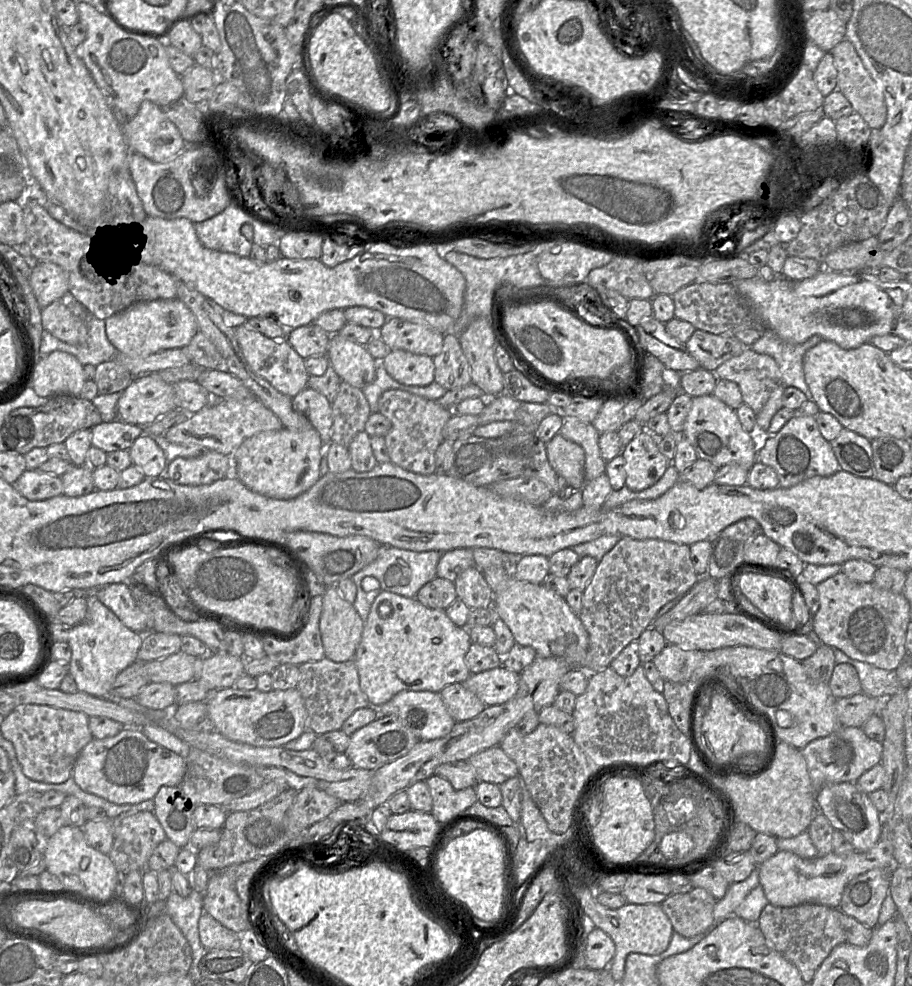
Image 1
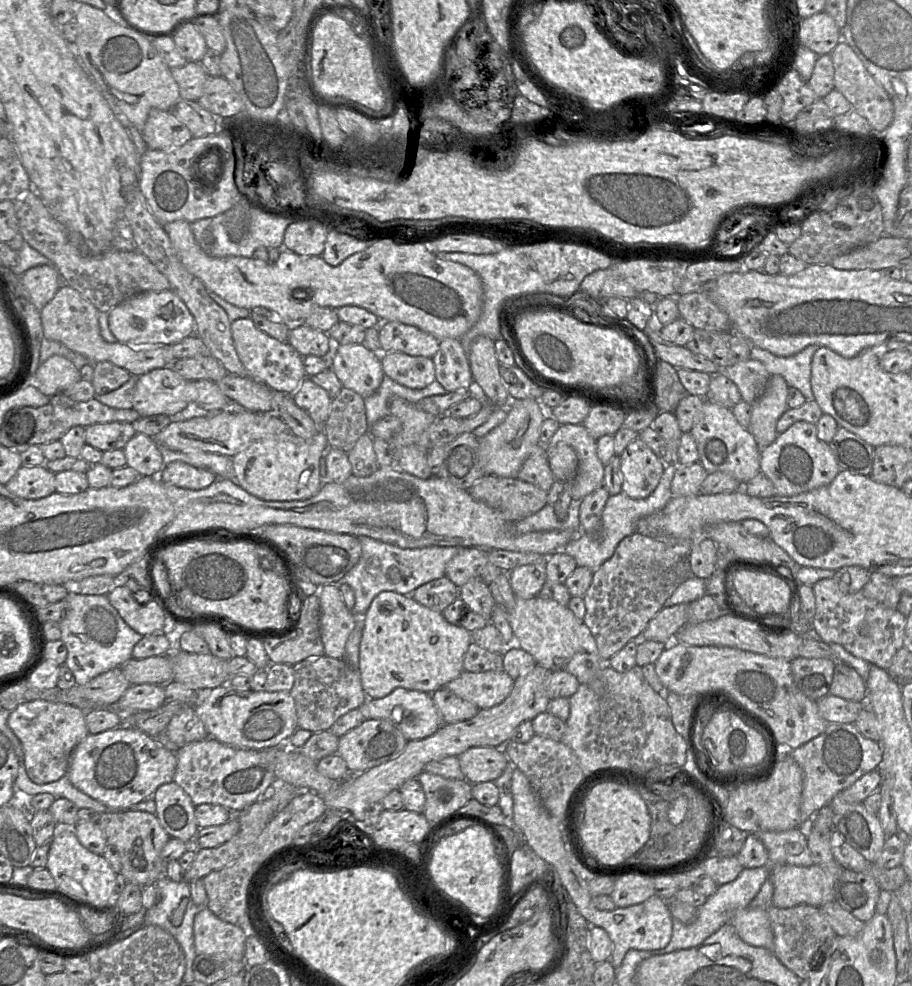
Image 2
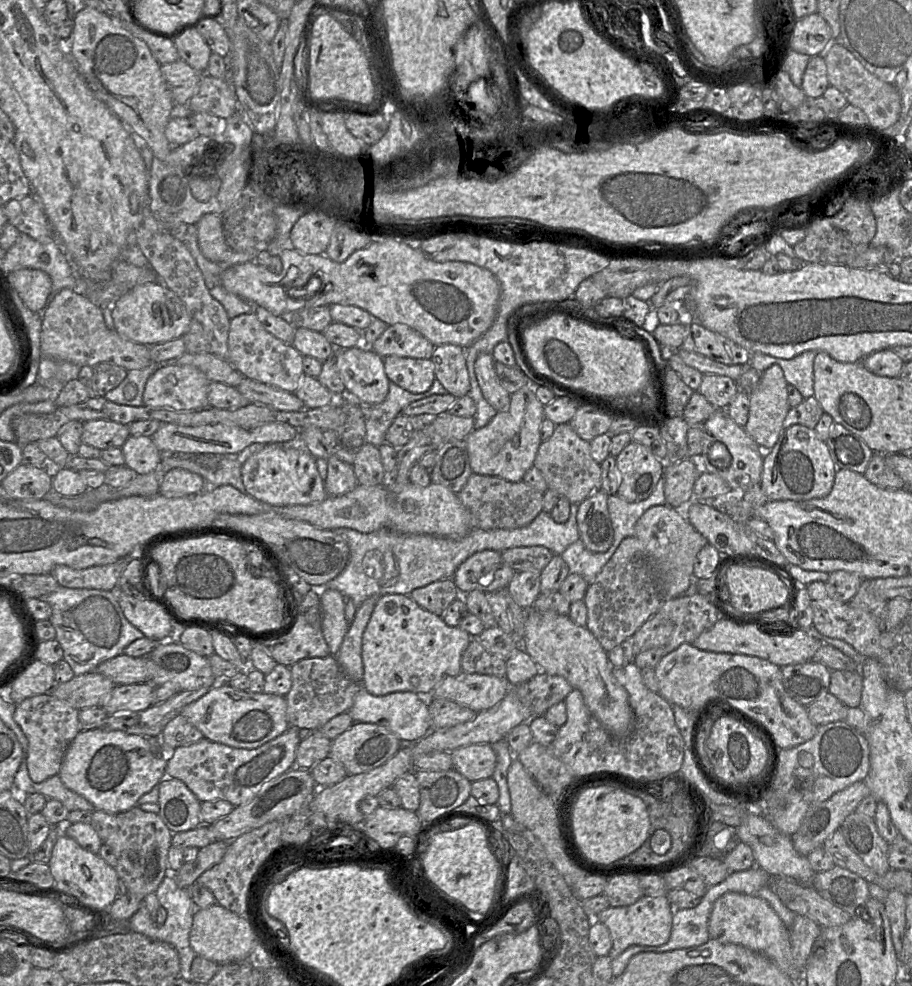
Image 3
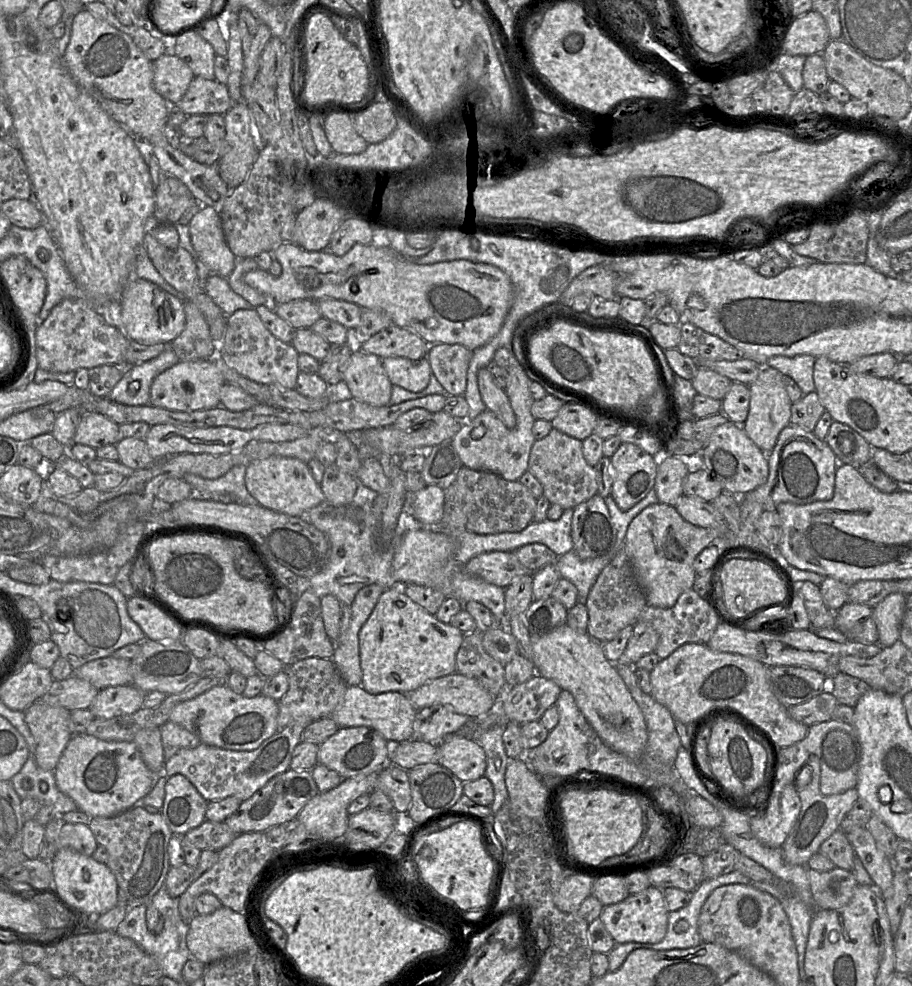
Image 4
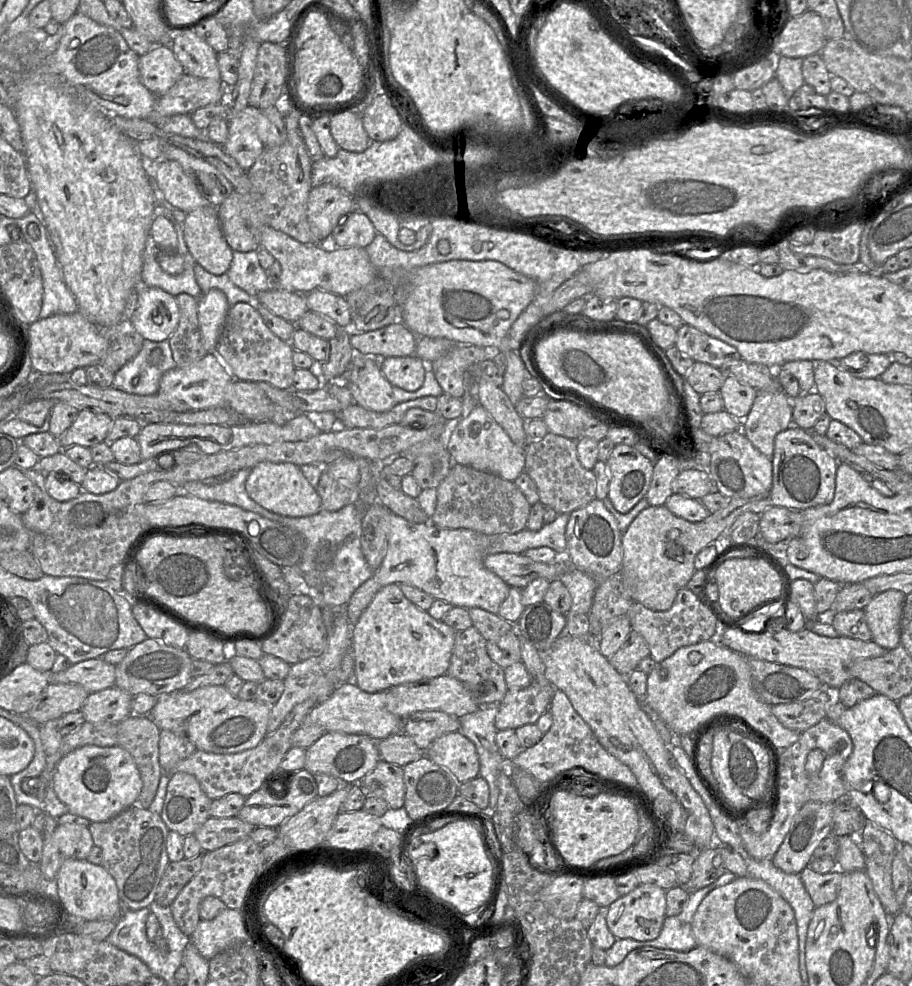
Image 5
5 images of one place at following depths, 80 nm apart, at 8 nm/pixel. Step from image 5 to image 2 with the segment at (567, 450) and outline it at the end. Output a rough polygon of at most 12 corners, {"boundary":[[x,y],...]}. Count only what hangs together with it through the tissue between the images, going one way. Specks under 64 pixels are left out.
{"boundary":[[563,424],[546,448],[571,446],[578,457],[572,499],[603,486],[604,464],[583,424]]}

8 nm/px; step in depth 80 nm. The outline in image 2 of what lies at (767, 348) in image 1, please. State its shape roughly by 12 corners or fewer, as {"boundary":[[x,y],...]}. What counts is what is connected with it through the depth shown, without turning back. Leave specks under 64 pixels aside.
{"boundary":[[818,345],[791,356],[777,356],[752,346],[750,359],[770,375],[782,376],[807,401],[811,361]]}

